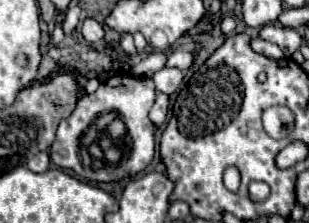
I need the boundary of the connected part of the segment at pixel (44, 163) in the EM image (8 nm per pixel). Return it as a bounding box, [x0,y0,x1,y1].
[28,152,50,172]

